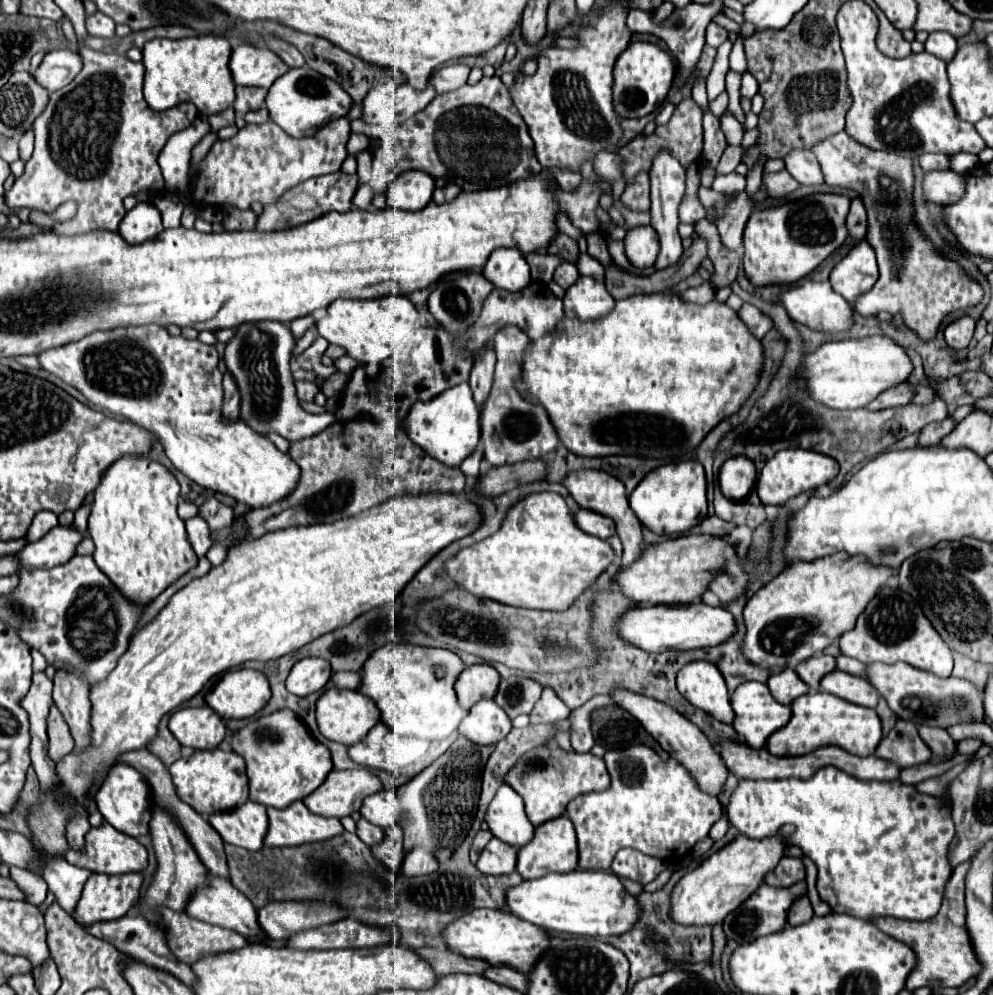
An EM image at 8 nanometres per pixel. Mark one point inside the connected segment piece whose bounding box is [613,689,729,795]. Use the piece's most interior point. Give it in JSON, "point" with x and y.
{"point":[678,736]}

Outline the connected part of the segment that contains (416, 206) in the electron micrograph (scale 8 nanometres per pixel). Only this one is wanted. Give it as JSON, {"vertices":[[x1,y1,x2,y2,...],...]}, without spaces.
{"vertices":[[421,171,401,173,387,189,387,205,401,211,421,211,433,197,435,179]]}

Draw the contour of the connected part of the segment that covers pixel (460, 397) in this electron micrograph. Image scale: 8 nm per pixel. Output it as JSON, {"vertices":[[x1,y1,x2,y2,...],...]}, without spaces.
{"vertices":[[469,383,455,385,429,401,417,401,417,405,409,409,403,429,407,431,407,437,415,445,421,445,421,449,425,449,425,453,429,453,433,459,441,461,443,465,459,467,461,461,475,451,479,441,479,409,471,397]]}

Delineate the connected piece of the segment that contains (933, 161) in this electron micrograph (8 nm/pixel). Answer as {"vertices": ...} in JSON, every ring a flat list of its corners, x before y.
{"vertices":[[927,153,923,157,919,157,919,163,923,167,923,171,937,171,937,169,949,169,951,161,947,155,937,155,937,153]]}

